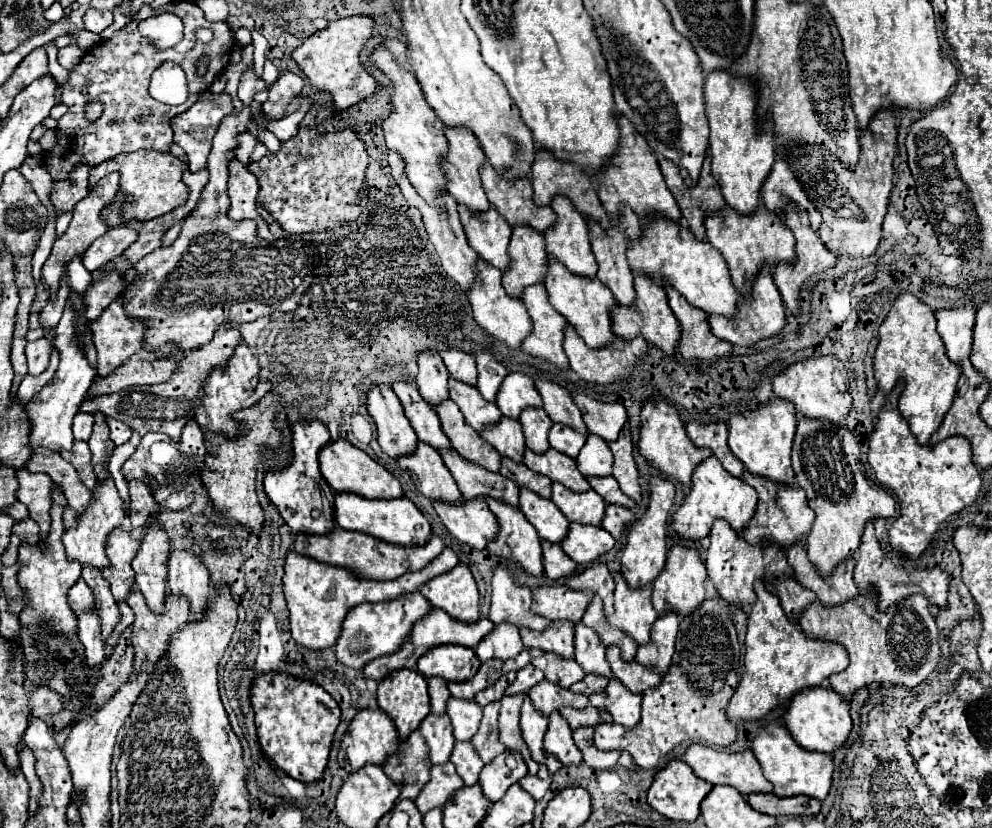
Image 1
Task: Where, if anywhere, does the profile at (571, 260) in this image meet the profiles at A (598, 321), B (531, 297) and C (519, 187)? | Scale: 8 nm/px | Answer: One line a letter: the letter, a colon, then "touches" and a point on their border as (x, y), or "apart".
A: touches (568, 268)
B: apart
C: touches (555, 218)

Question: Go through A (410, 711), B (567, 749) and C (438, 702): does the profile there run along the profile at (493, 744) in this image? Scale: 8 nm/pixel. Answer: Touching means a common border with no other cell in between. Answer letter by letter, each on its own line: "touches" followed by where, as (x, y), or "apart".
A: apart
B: apart
C: apart

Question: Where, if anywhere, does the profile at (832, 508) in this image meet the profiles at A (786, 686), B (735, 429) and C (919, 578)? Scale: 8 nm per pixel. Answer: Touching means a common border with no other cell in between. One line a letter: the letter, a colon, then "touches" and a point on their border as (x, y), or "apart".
A: apart
B: touches (791, 451)
C: touches (862, 534)

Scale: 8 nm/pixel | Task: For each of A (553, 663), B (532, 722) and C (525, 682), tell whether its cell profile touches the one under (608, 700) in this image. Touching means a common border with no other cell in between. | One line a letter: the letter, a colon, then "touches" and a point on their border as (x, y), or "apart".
A: apart
B: apart
C: apart

